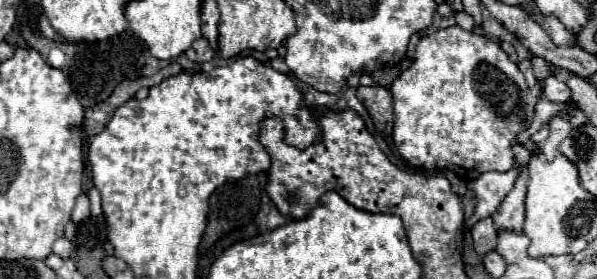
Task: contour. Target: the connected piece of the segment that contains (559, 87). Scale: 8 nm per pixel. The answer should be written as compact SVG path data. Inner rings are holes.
M554 76L544 78L542 92L544 92L544 98L550 100L550 102L560 102L560 100L568 100L570 98L568 86L564 82L560 82L558 78L554 78Z

